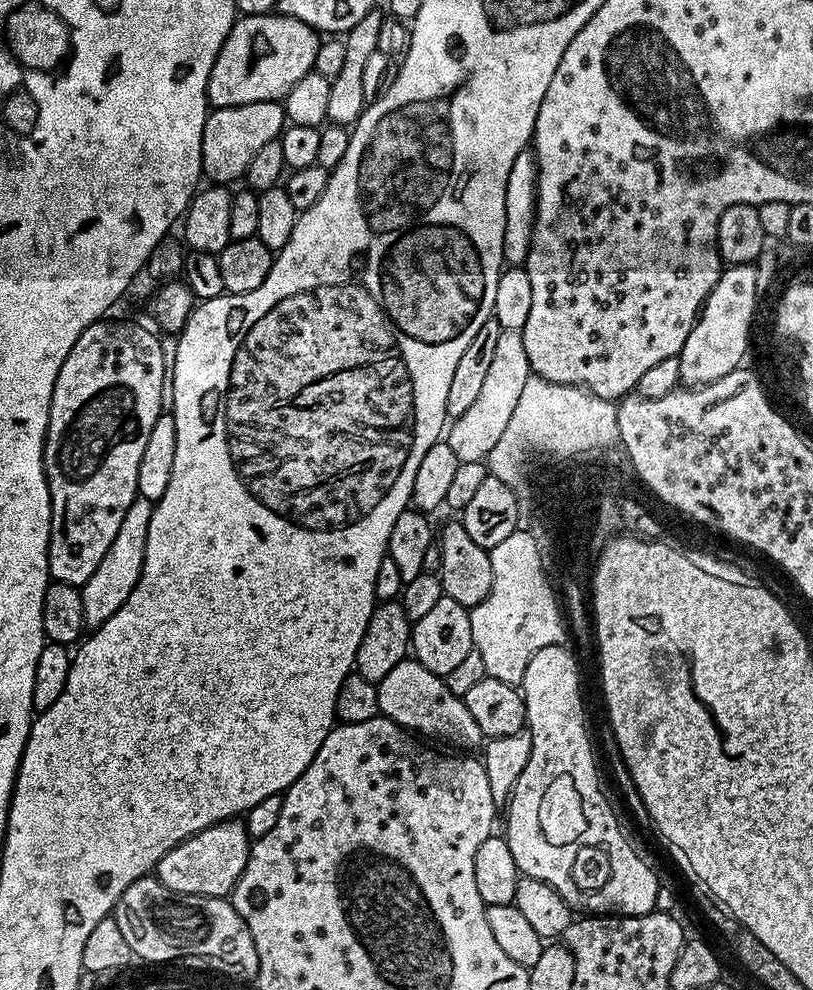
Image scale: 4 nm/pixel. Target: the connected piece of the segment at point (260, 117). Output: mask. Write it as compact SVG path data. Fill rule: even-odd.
M250 102L242 106L212 108L202 130L202 172L213 185L228 186L231 180L245 175L250 166L250 158L266 146L266 142L277 139L286 127L283 103Z

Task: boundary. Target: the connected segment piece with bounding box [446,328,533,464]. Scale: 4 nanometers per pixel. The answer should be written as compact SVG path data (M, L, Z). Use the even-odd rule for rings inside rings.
M501 328L494 358L490 362L478 398L464 414L451 421L446 432L446 443L450 450L454 450L461 464L487 461L490 450L498 446L498 438L502 438L506 431L510 417L518 407L518 398L522 398L522 390L526 390L526 382L531 375L533 370L526 358L526 346L522 346L522 332Z

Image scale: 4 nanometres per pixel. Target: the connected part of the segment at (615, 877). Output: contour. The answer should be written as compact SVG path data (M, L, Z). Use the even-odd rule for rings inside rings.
M564 644L542 646L542 650L538 650L538 654L534 654L534 658L530 658L530 666L526 666L526 674L524 675L522 695L528 711L526 728L532 734L532 749L530 750L530 762L526 762L526 770L522 770L522 774L518 774L518 782L514 786L512 797L508 799L506 805L508 825L502 829L510 846L510 854L514 854L514 862L518 866L520 875L538 878L542 882L554 886L554 890L558 890L558 894L562 894L562 898L568 903L569 908L573 910L581 908L581 913L584 914L641 916L657 911L655 899L662 885L661 881L656 880L655 870L632 849L631 842L624 837L624 832L620 829L620 824L616 821L616 816L612 813L612 808L608 805L603 790L600 789L600 776L596 773L596 760L592 757L592 744L588 741L588 728L584 725L584 700L580 697L580 668L576 665L575 654L568 649L568 646Z

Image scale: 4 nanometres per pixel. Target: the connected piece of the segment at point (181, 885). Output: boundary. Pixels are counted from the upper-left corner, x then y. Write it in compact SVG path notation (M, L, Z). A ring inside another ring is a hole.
M224 820L174 846L174 850L170 850L156 863L156 879L178 894L227 897L246 868L250 851L248 829L238 820Z

